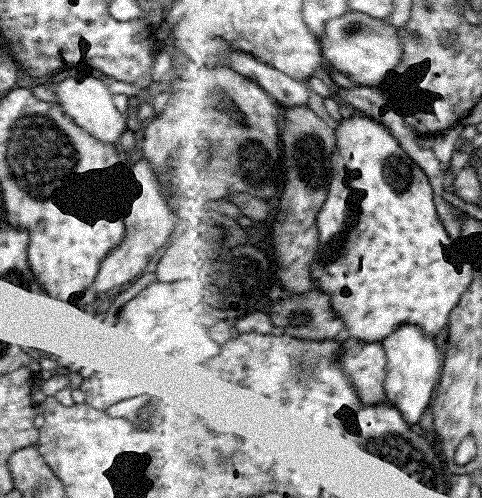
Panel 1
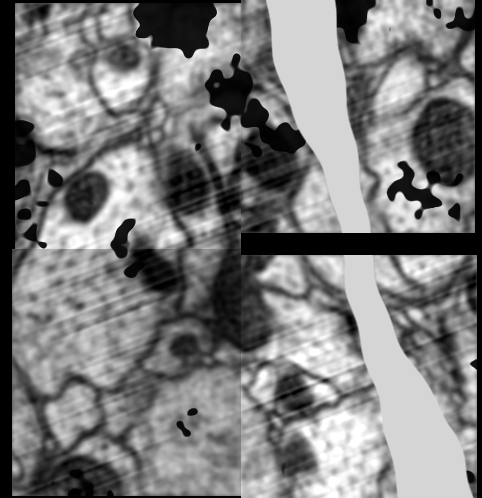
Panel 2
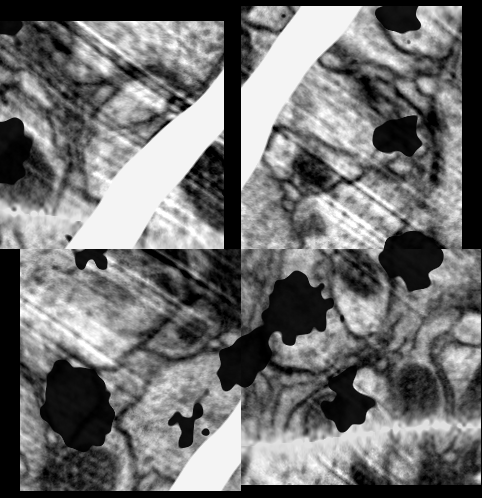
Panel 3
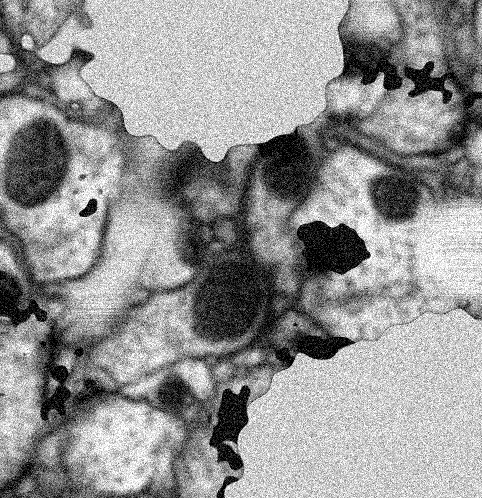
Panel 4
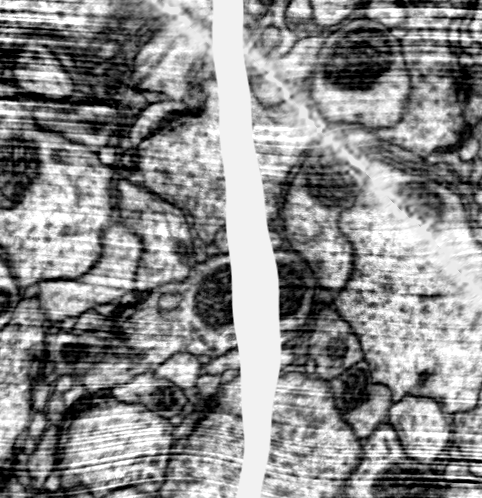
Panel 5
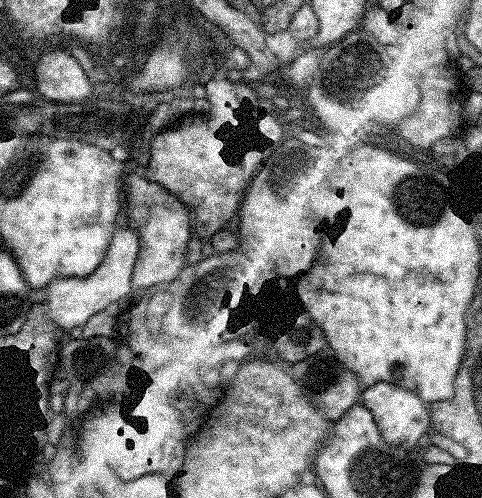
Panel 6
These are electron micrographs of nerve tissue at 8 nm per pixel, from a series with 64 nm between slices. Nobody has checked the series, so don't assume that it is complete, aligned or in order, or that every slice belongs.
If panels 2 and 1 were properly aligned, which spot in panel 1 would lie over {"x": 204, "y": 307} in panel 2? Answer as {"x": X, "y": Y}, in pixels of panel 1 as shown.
{"x": 285, "y": 286}

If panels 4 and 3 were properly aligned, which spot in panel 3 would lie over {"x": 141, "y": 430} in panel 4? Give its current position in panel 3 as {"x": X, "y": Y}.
{"x": 337, "y": 211}

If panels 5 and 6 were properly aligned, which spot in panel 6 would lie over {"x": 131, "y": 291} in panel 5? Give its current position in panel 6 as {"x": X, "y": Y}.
{"x": 126, "y": 293}

